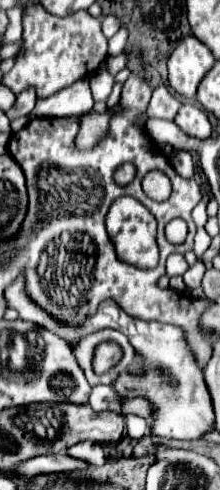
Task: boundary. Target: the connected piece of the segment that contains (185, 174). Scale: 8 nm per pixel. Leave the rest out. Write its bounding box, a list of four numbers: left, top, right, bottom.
[174,150,194,180]

